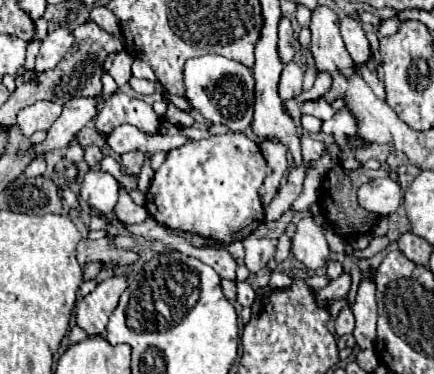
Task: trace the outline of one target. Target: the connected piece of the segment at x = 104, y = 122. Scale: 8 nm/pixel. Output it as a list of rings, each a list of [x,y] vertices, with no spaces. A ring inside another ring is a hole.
[[[116,92],[110,98],[106,98],[102,116],[96,118],[96,126],[102,134],[110,134],[120,124],[132,124],[148,134],[154,134],[158,132],[160,122],[162,120],[152,110],[152,104],[130,98],[122,92]]]

